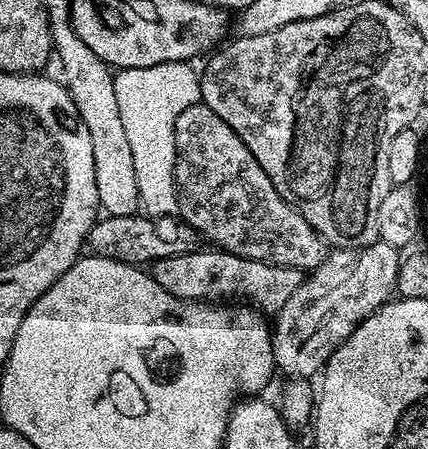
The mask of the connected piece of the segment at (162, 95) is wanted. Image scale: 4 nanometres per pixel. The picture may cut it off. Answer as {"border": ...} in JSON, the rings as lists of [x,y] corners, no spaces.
{"border":[[[170,61],[164,65],[154,65],[144,69],[121,69],[115,73],[117,87],[117,107],[121,107],[121,123],[125,126],[125,136],[129,138],[129,147],[133,147],[133,163],[137,171],[139,204],[146,216],[173,217],[179,212],[179,200],[175,190],[175,124],[185,107],[200,104],[200,74],[191,70],[190,64]]]}

